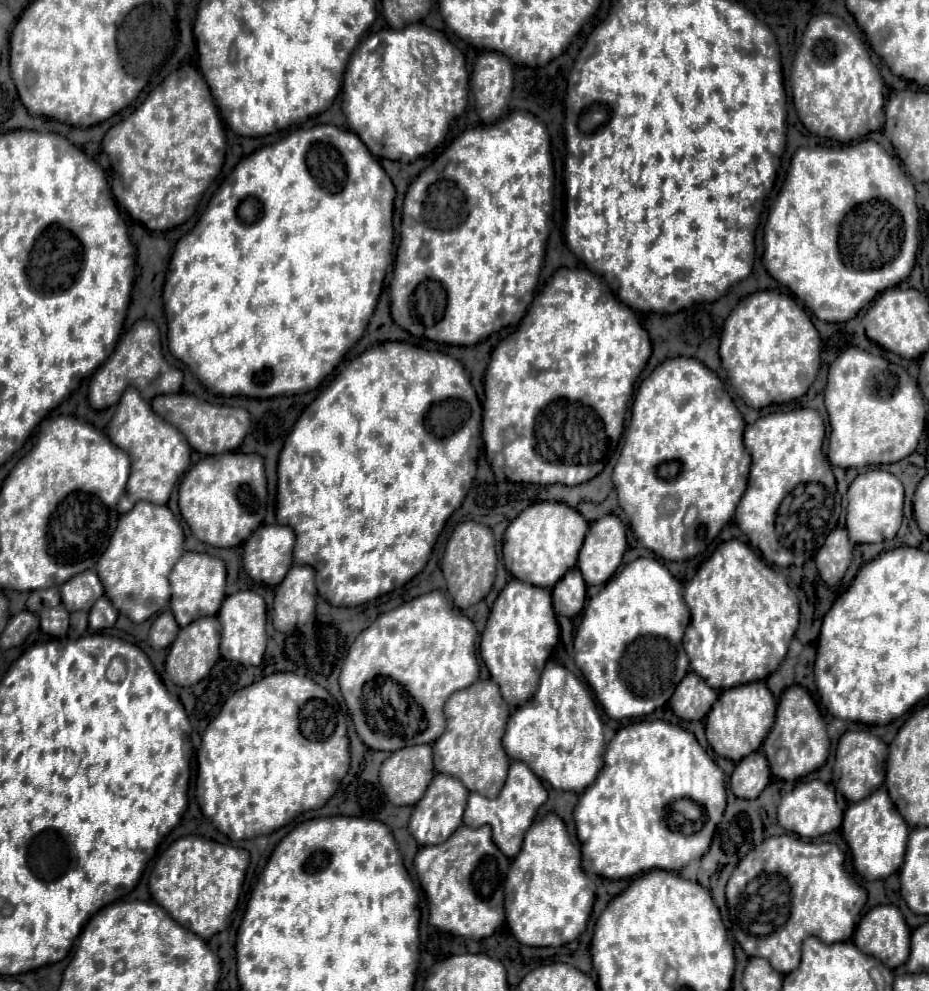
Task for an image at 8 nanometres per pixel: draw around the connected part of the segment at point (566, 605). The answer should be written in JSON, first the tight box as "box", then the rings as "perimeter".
{"box":[553,567,587,617],"perimeter":[[[577,567],[569,569],[553,587],[553,609],[557,615],[575,617],[584,609],[587,584]]]}

